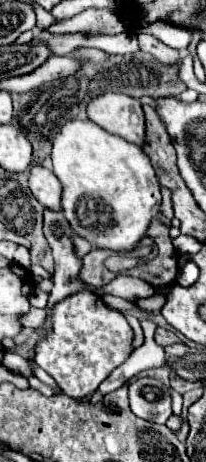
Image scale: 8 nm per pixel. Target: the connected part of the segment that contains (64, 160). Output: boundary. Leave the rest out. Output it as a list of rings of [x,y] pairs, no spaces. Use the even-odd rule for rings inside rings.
[[[72,119],[60,127],[52,141],[52,165],[54,173],[62,183],[62,211],[76,231],[76,235],[88,239],[98,249],[126,251],[134,249],[148,229],[148,221],[160,211],[160,183],[156,179],[154,167],[140,145],[132,145],[126,139],[112,135],[98,127],[94,121]]]

